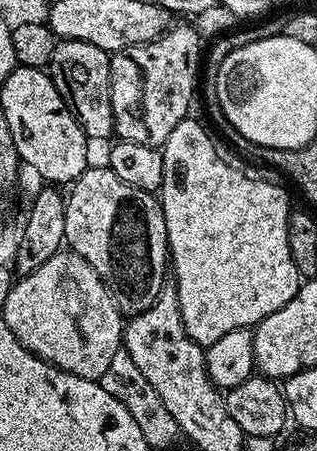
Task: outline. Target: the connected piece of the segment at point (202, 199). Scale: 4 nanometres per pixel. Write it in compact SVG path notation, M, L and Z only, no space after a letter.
M187 116L176 124L176 128L172 128L161 152L164 180L160 201L166 225L172 284L178 290L180 316L188 336L197 346L205 348L216 344L216 340L227 332L257 326L296 296L300 275L288 248L288 220L292 203L284 187L266 178L249 178L244 171L225 162L209 132L194 116Z

